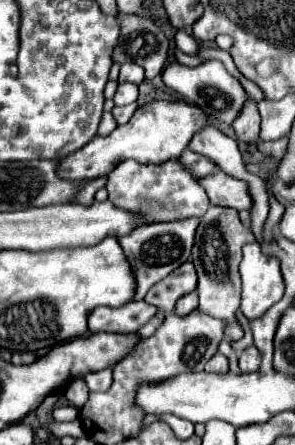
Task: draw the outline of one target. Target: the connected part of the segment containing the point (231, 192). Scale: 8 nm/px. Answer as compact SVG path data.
M211 173L199 179L199 185L207 191L211 205L233 207L237 211L251 209L251 195L247 193L247 185L235 177L227 177L225 173Z

